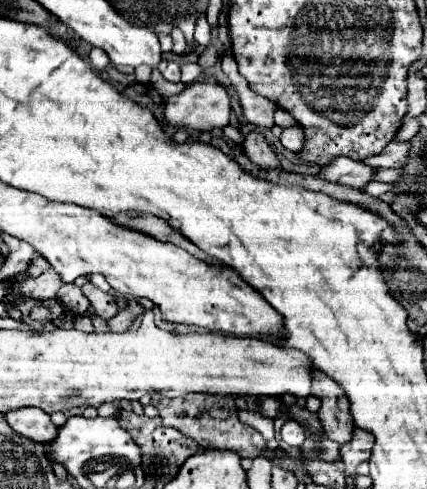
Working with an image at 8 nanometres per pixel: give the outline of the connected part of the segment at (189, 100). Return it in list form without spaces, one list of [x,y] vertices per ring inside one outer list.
[[[211,77],[205,79],[205,83],[197,81],[193,85],[189,85],[185,91],[181,91],[179,95],[171,95],[171,97],[165,99],[165,121],[171,127],[209,131],[209,129],[215,129],[215,127],[225,127],[229,123],[229,113],[231,113],[229,95]]]

